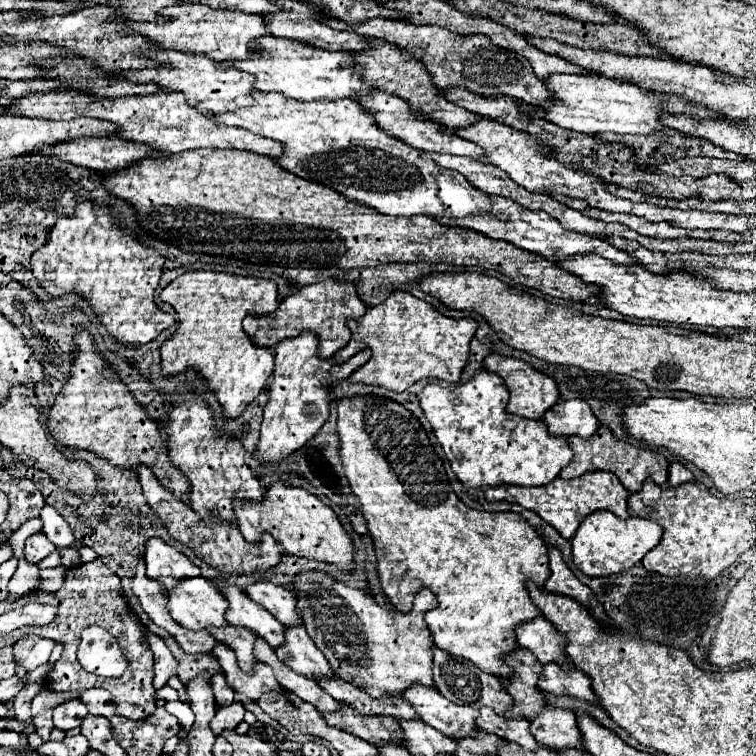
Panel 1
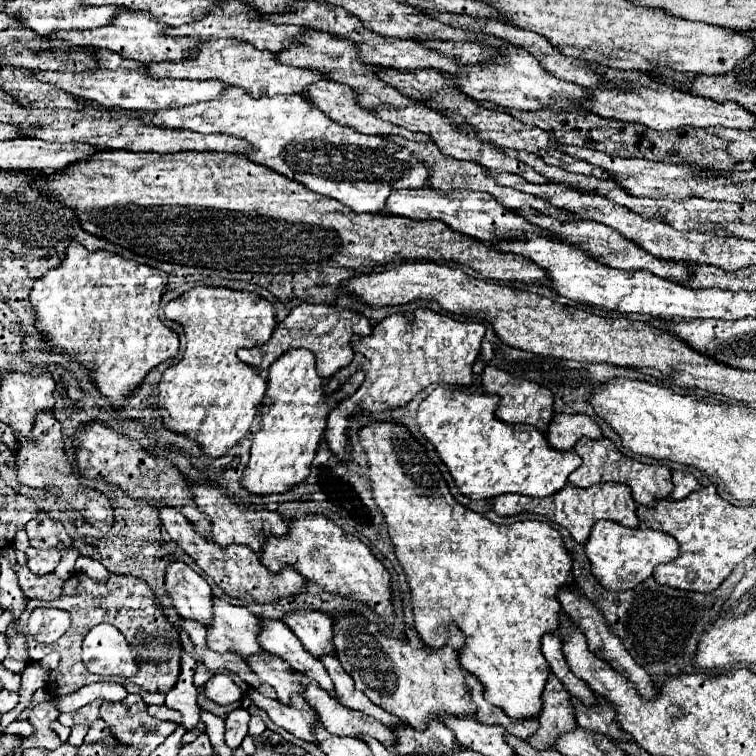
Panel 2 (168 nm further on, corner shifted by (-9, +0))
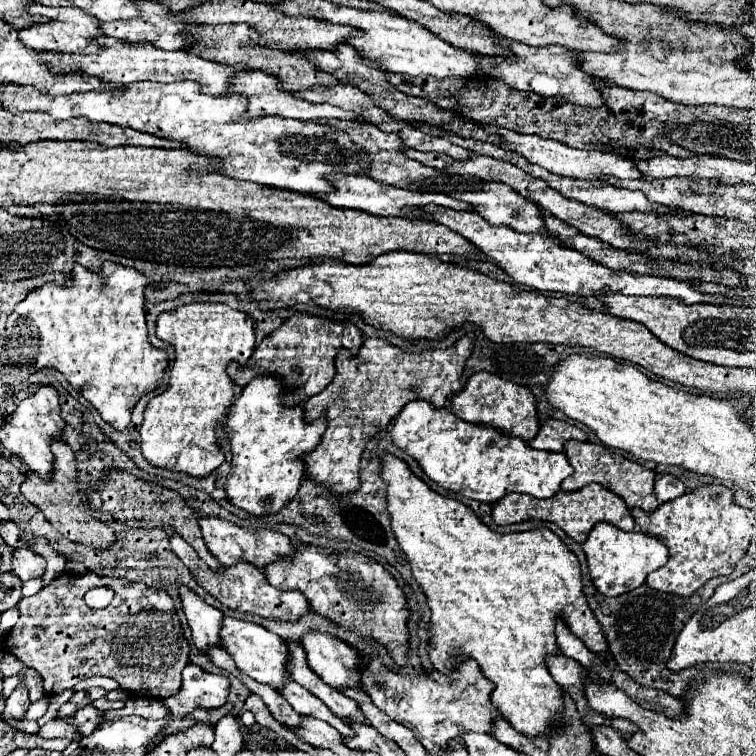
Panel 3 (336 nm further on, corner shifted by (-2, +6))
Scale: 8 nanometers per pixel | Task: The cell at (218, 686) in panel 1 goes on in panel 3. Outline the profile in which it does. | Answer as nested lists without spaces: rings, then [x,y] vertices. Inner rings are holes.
[[[188,664],[182,670],[182,690],[178,692],[178,696],[166,698],[166,706],[170,708],[170,716],[184,716],[190,714],[196,708],[220,708],[226,704],[228,700],[228,692],[230,692],[230,684],[226,676],[216,676],[216,674],[208,674],[202,668]]]

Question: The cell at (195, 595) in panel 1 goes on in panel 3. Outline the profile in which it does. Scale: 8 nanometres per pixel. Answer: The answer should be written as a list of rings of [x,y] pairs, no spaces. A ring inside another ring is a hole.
[[[224,616],[224,626],[222,626],[222,644],[224,650],[234,658],[238,670],[246,672],[250,678],[254,678],[260,684],[270,684],[276,692],[280,692],[280,686],[284,686],[284,678],[288,676],[288,670],[284,670],[284,662],[288,660],[288,648],[284,646],[284,640],[266,628],[236,620],[230,616]]]

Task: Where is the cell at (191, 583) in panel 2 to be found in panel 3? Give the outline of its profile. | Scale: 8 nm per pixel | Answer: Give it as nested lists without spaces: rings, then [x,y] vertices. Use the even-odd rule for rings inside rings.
[[[180,586],[182,606],[184,614],[188,618],[194,646],[206,654],[210,648],[222,646],[220,642],[220,626],[224,620],[224,614],[212,606],[208,606],[202,598],[198,598],[194,592],[190,592],[186,586]]]

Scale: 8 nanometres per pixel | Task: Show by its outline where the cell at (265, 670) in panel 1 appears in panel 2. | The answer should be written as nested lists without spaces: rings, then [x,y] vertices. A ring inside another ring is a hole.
[[[249,688],[247,694],[251,696],[253,704],[259,706],[259,708],[263,708],[277,726],[289,730],[293,736],[297,736],[301,740],[315,742],[311,730],[313,730],[313,724],[319,722],[319,716],[305,702],[303,696],[291,696],[291,702],[289,704],[281,704],[279,700],[271,700],[271,698],[263,696],[255,688]]]

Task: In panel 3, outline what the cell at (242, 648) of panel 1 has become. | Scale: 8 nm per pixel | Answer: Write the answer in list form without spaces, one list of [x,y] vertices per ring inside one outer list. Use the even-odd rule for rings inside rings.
[[[286,678],[286,686],[282,688],[282,696],[290,702],[294,712],[298,712],[300,716],[312,716],[312,718],[324,720],[330,726],[334,726],[344,738],[352,738],[354,736],[354,730],[350,728],[350,724],[346,724],[344,720],[336,718],[328,710],[328,706],[324,706],[324,702],[320,702],[310,690],[306,690],[300,684],[292,682],[292,678]]]

